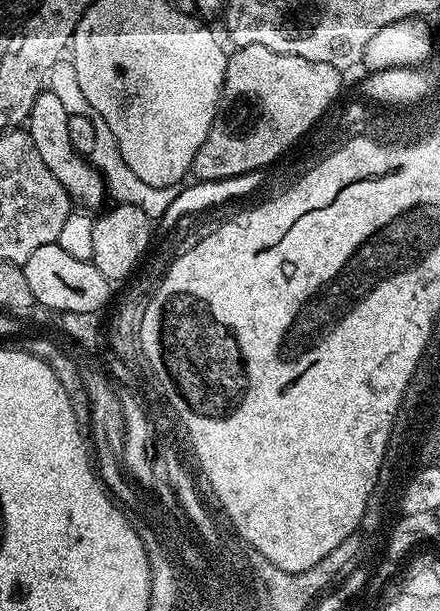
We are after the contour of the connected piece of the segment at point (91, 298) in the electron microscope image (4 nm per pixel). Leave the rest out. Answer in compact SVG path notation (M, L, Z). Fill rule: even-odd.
M58 242L41 245L41 249L36 249L30 255L29 261L25 261L21 266L35 301L49 311L99 313L102 312L102 307L106 305L107 298L111 295L112 284L96 269L95 264L65 253L65 249L61 249Z

